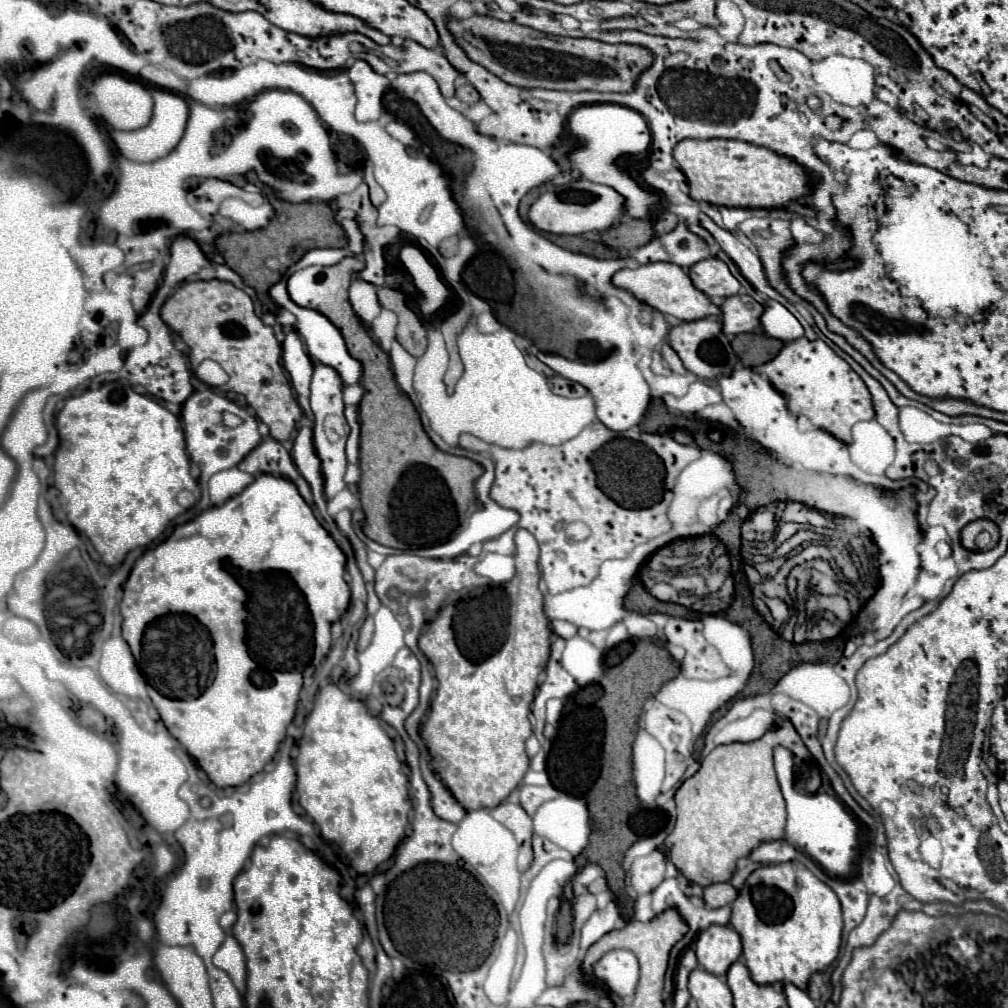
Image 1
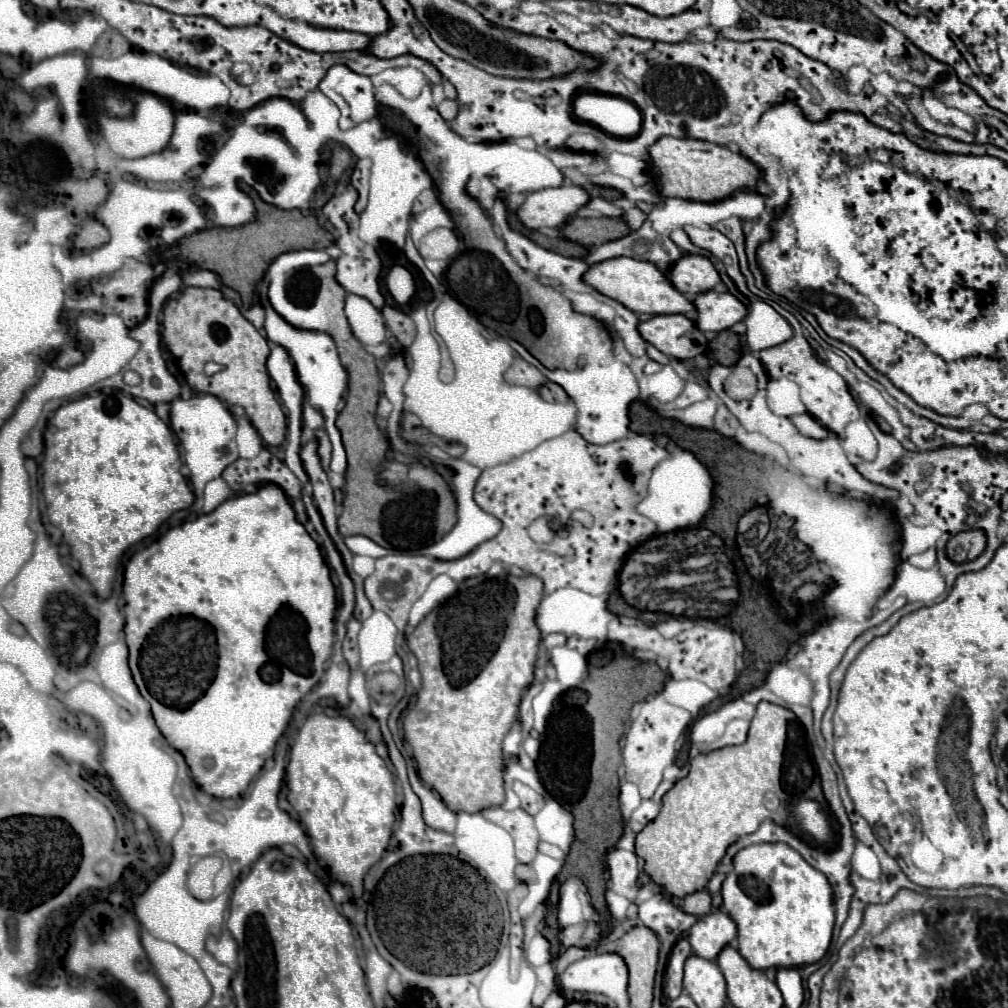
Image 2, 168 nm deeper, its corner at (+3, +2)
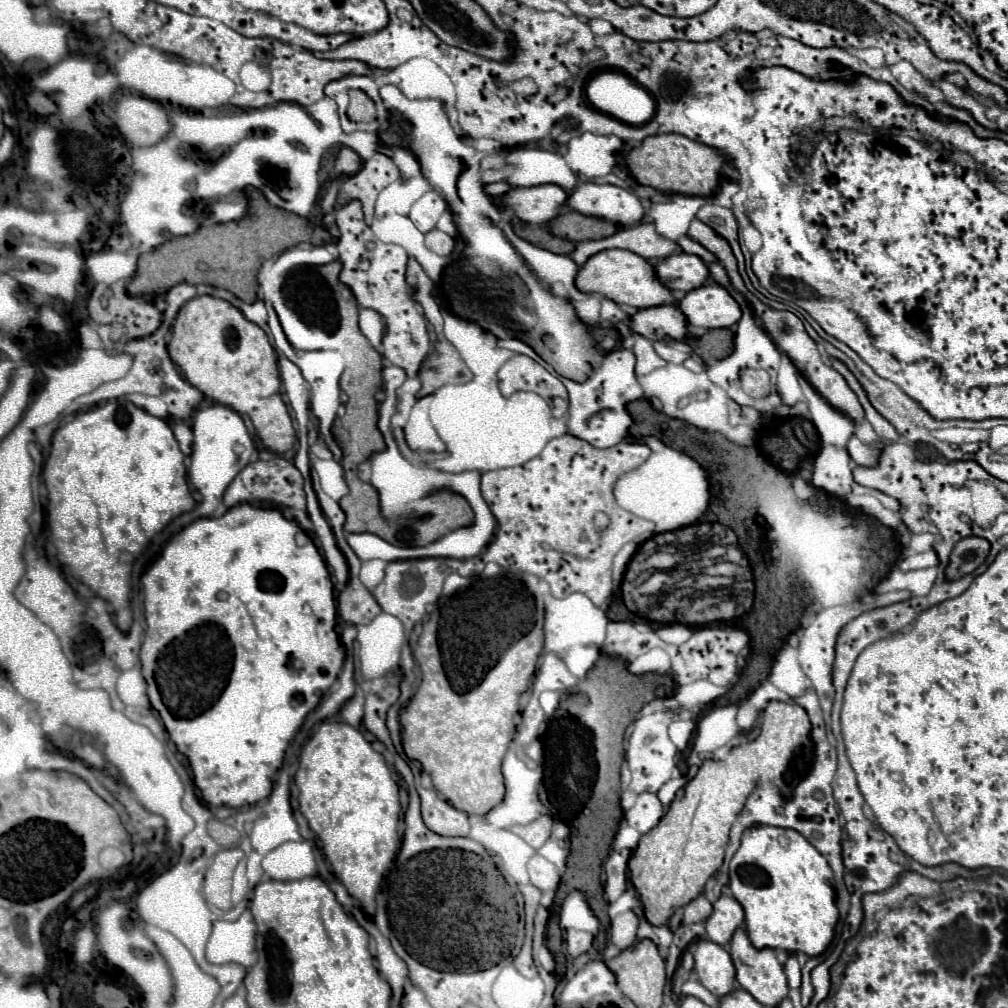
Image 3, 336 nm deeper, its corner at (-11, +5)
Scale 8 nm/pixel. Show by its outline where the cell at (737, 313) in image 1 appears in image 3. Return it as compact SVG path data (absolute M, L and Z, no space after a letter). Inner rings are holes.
M704 284L690 290L678 302L684 318L692 326L728 328L740 320L740 308L734 298L718 284Z

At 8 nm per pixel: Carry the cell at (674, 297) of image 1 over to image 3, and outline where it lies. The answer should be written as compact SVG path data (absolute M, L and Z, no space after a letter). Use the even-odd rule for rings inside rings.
M602 250L600 254L588 258L588 262L576 274L576 288L586 294L598 292L616 304L626 304L634 308L674 304L672 292L656 278L654 266L628 250Z

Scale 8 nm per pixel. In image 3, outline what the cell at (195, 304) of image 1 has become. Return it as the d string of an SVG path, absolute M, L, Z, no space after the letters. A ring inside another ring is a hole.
M196 296L186 302L174 322L168 352L184 378L204 396L250 416L256 436L266 450L284 454L294 446L296 432L280 396L278 356L264 330L246 320L230 302L212 296Z

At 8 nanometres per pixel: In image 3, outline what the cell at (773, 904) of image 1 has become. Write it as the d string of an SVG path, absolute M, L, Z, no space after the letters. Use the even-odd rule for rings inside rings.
M752 824L730 860L730 890L744 908L744 924L756 948L822 954L834 938L838 908L826 858L796 830Z

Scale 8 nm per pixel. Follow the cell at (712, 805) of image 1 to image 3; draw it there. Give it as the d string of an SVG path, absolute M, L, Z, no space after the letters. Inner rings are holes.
M768 702L756 740L736 748L728 760L704 760L698 774L678 790L660 824L640 838L628 862L630 880L652 926L664 926L676 908L686 906L702 894L706 880L722 866L730 826L756 786L756 778L768 776L774 784L780 784L790 766L800 766L792 764L794 760L808 760L808 736L810 720L804 708L794 702Z

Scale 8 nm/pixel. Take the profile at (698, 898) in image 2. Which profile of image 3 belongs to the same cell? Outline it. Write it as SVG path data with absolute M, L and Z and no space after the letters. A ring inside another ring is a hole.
M698 896L698 898L692 900L688 906L684 906L682 922L686 922L686 924L704 922L704 920L708 918L708 914L712 914L712 904L710 904L704 896Z

